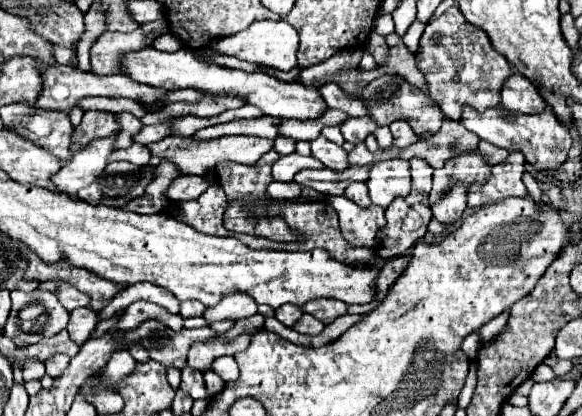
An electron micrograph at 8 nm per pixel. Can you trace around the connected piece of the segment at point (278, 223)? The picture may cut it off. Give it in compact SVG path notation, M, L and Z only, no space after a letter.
M269 150L253 166L245 166L245 164L237 164L237 162L219 162L217 164L219 184L223 186L227 202L229 202L229 206L225 210L225 216L223 216L223 224L225 224L227 230L237 232L237 234L263 236L263 238L271 238L275 242L295 242L295 238L299 238L299 232L285 226L285 220L279 216L279 210L275 206L271 208L271 204L275 200L269 194L265 194L267 184L273 182L271 166L277 160L279 160L279 154L275 150Z

